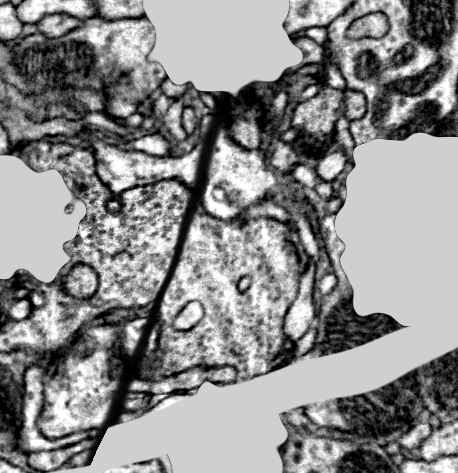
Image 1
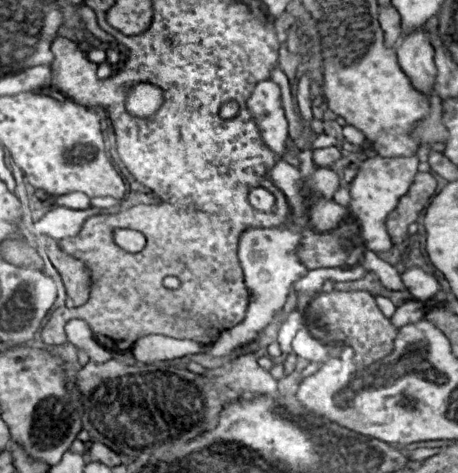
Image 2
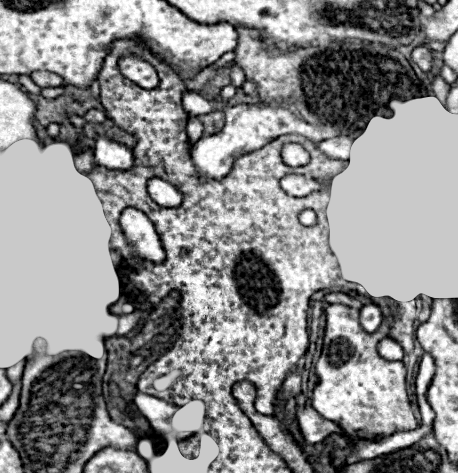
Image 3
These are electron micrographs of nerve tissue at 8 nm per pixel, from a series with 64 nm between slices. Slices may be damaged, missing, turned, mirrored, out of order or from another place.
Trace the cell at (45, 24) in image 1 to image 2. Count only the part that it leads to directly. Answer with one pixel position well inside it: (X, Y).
(389, 22)

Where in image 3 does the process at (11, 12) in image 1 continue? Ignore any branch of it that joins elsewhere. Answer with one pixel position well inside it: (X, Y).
(7, 465)

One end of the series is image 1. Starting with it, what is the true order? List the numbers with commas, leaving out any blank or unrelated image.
1, 2, 3

